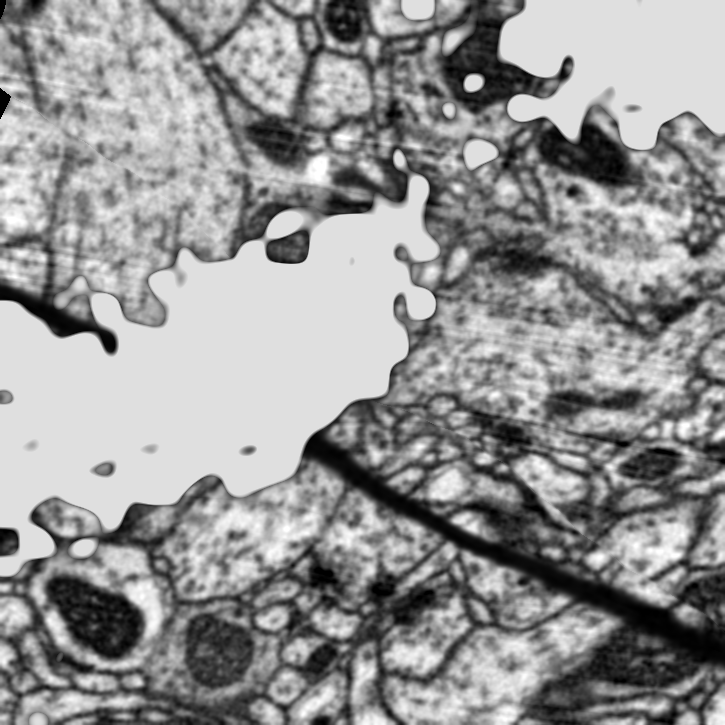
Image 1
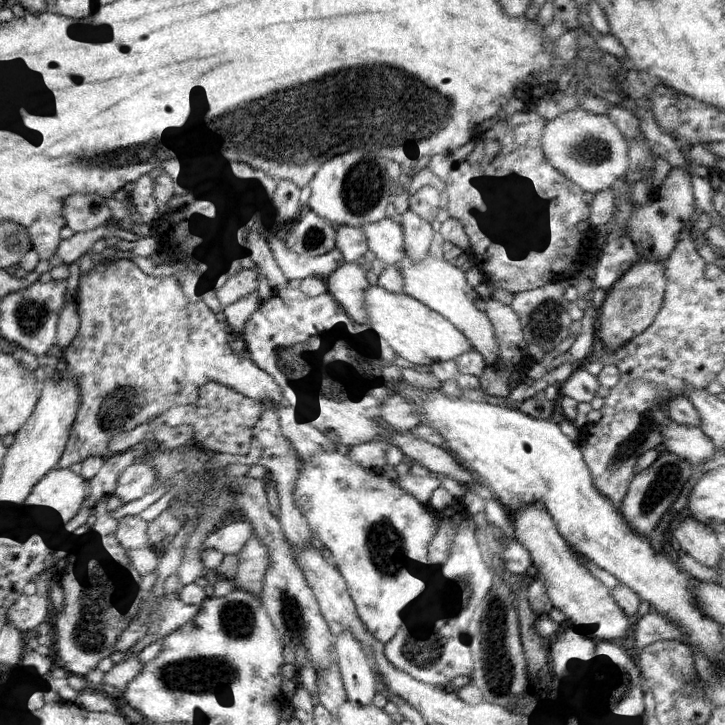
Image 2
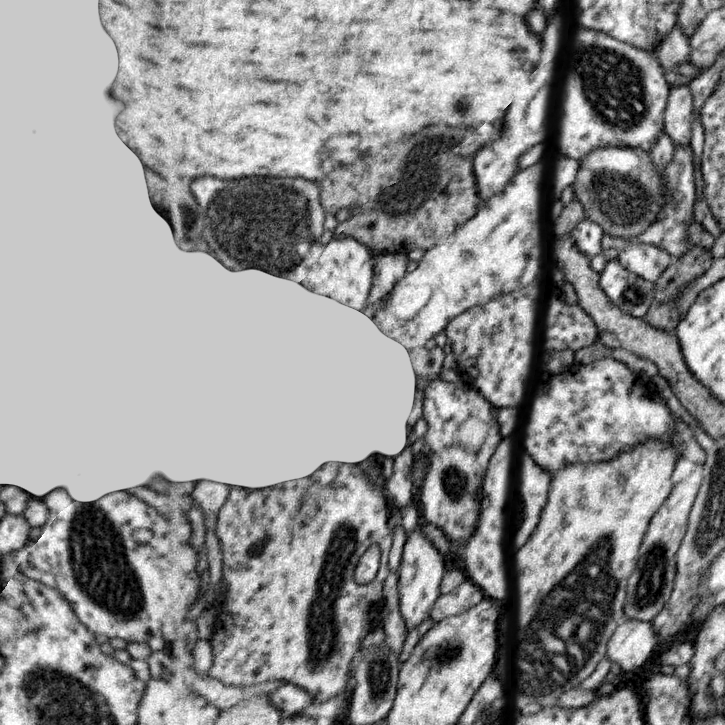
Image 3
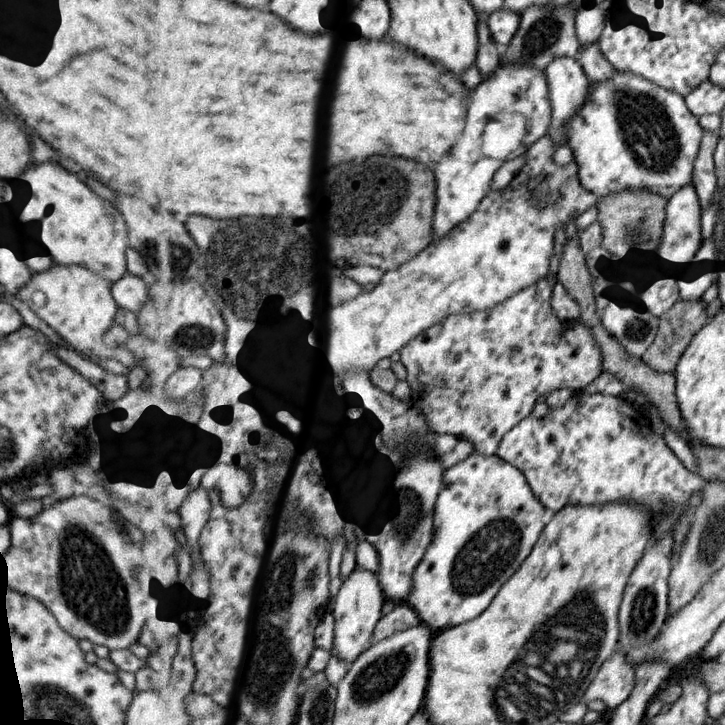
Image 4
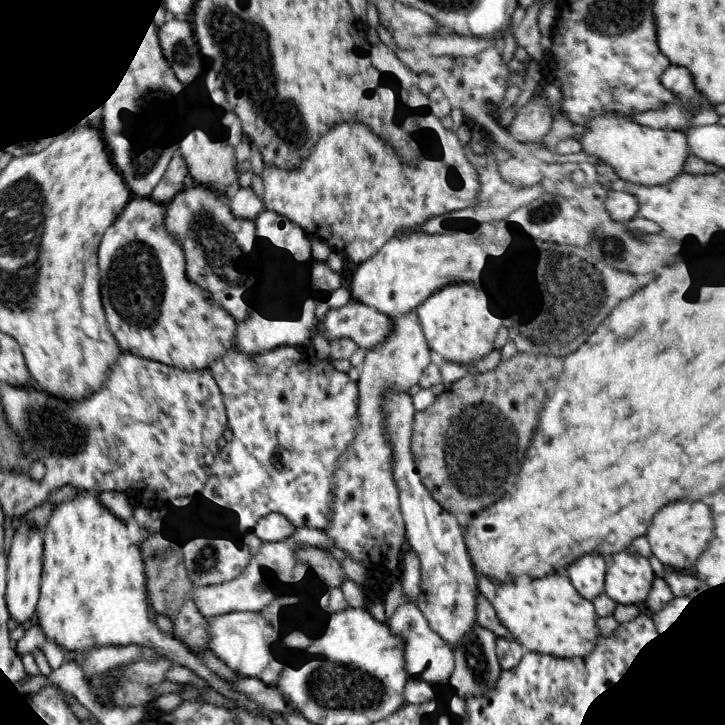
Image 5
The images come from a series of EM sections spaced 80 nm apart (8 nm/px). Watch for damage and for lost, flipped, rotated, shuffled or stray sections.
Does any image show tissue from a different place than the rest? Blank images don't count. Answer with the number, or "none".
2

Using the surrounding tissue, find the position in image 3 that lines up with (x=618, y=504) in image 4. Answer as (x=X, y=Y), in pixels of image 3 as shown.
(x=627, y=468)

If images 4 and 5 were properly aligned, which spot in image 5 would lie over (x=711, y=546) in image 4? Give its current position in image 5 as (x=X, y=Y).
(x=4, y=440)

